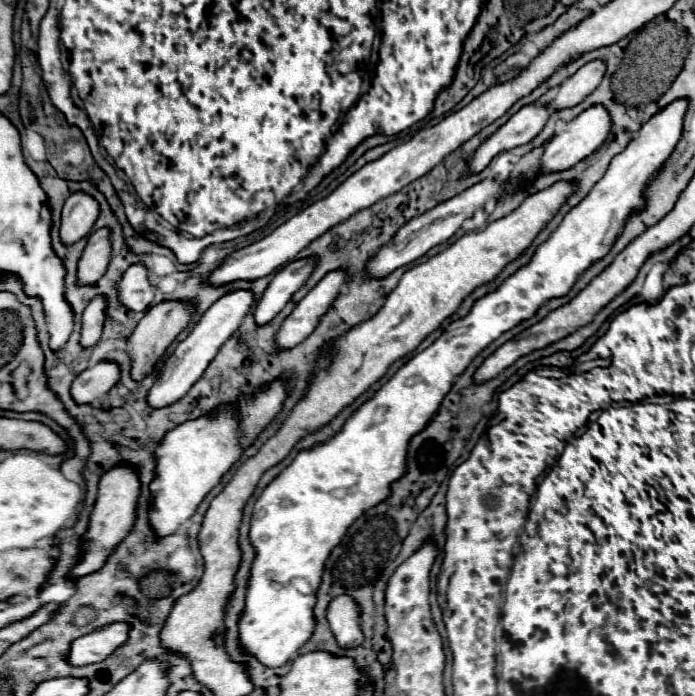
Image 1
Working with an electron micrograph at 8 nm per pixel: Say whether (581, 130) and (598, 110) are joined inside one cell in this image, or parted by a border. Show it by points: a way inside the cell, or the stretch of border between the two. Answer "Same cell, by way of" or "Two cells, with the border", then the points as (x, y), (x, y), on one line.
Same cell, by way of (591, 121)

